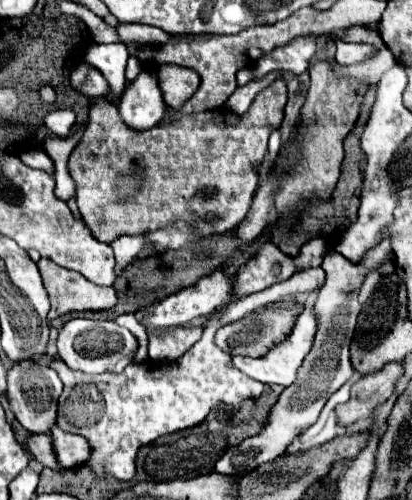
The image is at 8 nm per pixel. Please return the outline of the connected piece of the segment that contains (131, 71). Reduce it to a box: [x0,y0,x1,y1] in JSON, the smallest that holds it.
[126,56,142,81]

